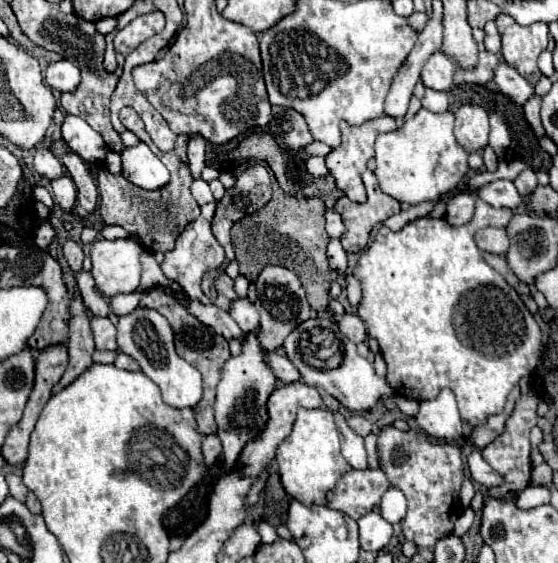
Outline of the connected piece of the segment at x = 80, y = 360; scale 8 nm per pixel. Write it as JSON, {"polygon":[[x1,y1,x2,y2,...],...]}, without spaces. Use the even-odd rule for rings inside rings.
{"polygon":[[73,293,71,299,71,321,69,321,69,367,65,371,65,375,61,377,59,385,55,385,55,393,65,389,65,385,71,385,81,373,85,373,91,365,93,365,93,351,95,351,95,343,93,343,93,333,89,327,89,317,87,317,87,307,81,299,79,293]]}

